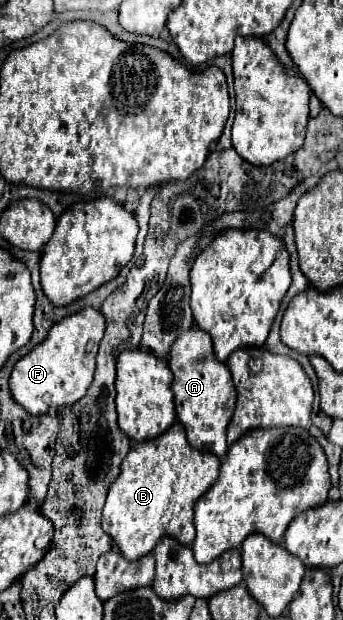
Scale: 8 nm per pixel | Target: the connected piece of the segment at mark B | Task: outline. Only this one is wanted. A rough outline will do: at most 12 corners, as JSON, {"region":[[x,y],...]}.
{"region":[[174,422],[134,444],[102,530],[128,560],[168,534],[194,542],[194,504],[220,458]]}

